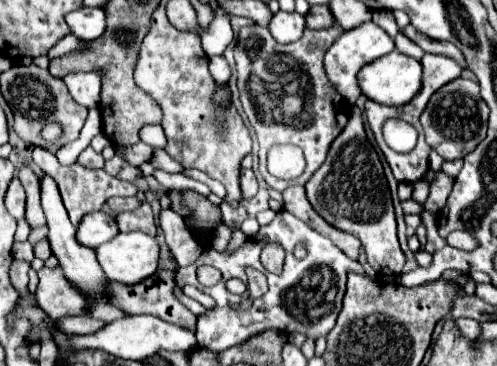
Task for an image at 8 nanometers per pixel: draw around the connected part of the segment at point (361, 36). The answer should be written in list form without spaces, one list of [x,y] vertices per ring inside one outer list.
[[[364,22],[352,30],[342,32],[342,36],[328,48],[328,52],[324,56],[326,76],[328,76],[330,84],[336,88],[336,92],[340,92],[340,96],[344,96],[344,100],[354,104],[356,98],[360,96],[360,88],[356,84],[356,74],[360,72],[360,68],[392,50],[394,50],[394,40],[374,22]]]

